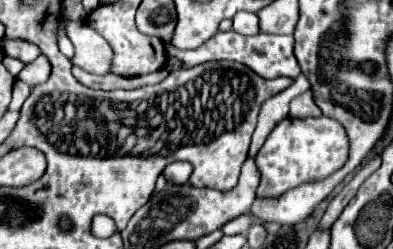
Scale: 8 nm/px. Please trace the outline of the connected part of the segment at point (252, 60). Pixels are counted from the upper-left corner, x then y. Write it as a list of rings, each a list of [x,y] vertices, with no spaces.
[[[219,31],[215,37],[211,37],[207,43],[203,43],[199,49],[193,49],[193,51],[177,51],[171,45],[165,45],[165,47],[167,47],[167,55],[181,59],[187,67],[195,67],[195,65],[201,65],[207,61],[229,59],[229,61],[237,61],[237,63],[247,65],[249,69],[253,69],[257,75],[261,75],[265,79],[275,79],[275,77],[293,77],[295,79],[301,73],[297,59],[293,55],[293,35],[259,33],[253,37],[245,37],[235,31],[227,31],[227,33]]]

